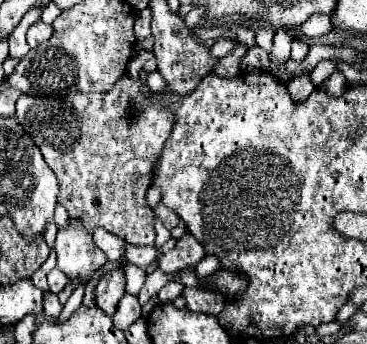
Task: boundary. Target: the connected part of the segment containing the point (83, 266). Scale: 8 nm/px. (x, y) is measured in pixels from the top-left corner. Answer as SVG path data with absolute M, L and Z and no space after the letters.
M68 219L68 227L58 229L54 249L58 253L58 269L62 269L70 281L76 277L90 279L90 275L108 261L106 253L96 247L78 219Z

